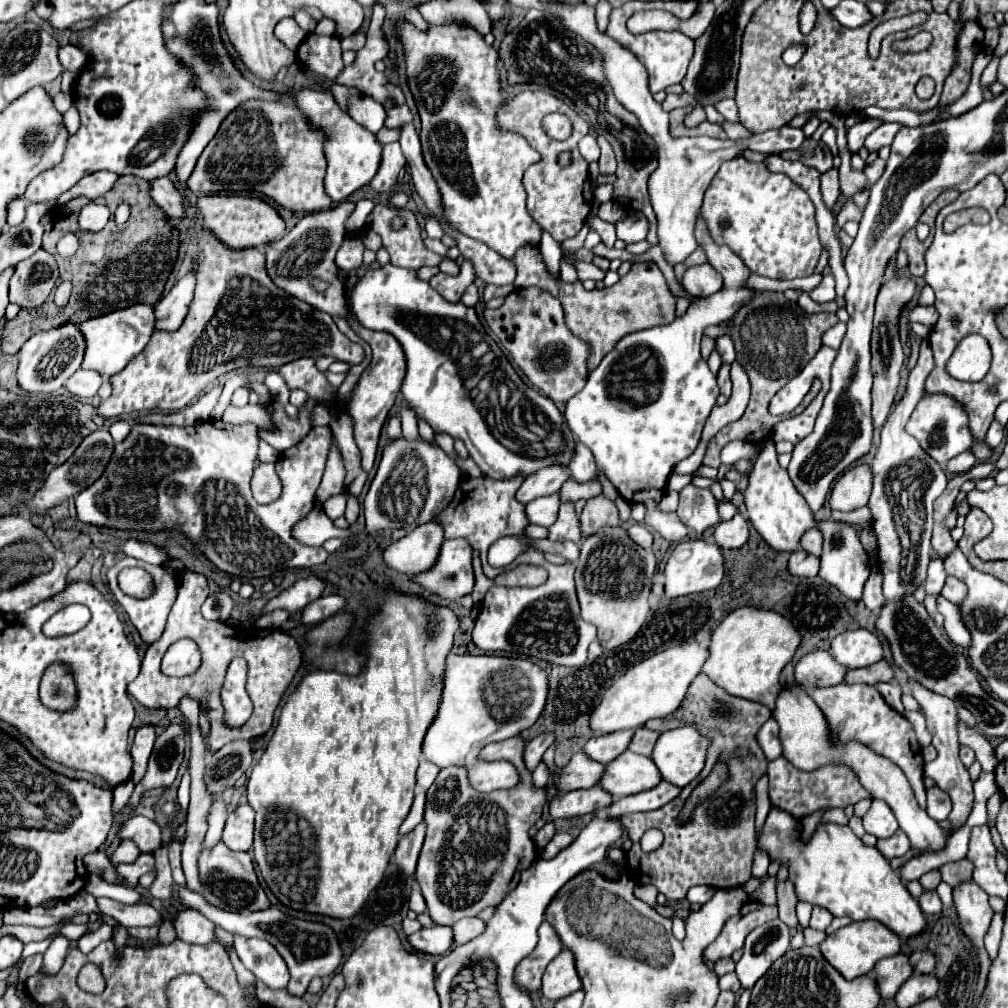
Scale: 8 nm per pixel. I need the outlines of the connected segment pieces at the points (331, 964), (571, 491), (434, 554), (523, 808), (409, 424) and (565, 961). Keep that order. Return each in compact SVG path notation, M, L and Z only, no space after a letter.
M180 887L180 897L182 897L184 905L188 905L190 909L198 909L212 923L222 925L232 935L242 935L242 937L248 937L248 939L256 937L256 939L270 941L276 947L276 951L282 955L282 959L286 961L286 965L290 969L288 991L294 993L294 995L304 995L306 985L310 983L312 977L332 975L338 969L338 965L342 963L344 953L342 953L342 947L340 947L340 939L338 939L336 931L330 929L324 923L314 923L314 921L304 921L304 919L298 919L298 917L290 917L290 915L282 913L278 907L270 907L270 909L254 911L254 913L222 911L218 907L210 907L200 893L194 893L194 891L186 889L186 887Z
M594 477L588 483L576 483L574 479L570 479L560 489L562 503L566 503L566 501L578 501L578 499L590 499L590 497L596 497L600 493L602 493L602 483L600 483L598 477Z
M432 521L424 523L400 541L394 541L384 551L384 561L400 573L424 573L426 569L432 569L436 565L442 541L442 527Z
M512 737L506 741L490 743L480 751L480 759L508 759L516 767L520 781L512 789L496 789L492 793L476 793L476 789L468 781L466 767L450 765L442 769L428 789L426 813L424 821L428 825L428 833L424 839L424 847L416 865L416 881L422 889L422 895L428 903L428 913L436 925L454 925L462 917L474 917L488 905L498 905L502 897L518 883L518 871L530 867L536 861L536 843L528 835L528 829L542 817L542 809L546 805L546 789L534 789L532 773L526 769L522 761L524 749L522 737Z
M402 403L402 409L400 409L400 419L402 419L402 433L408 437L408 439L414 439L418 437L418 429L416 429L416 413L406 407L406 403Z
M562 949L562 953L546 967L542 977L542 995L556 1003L558 999L564 999L580 989L580 979L574 969L574 957L568 949Z

